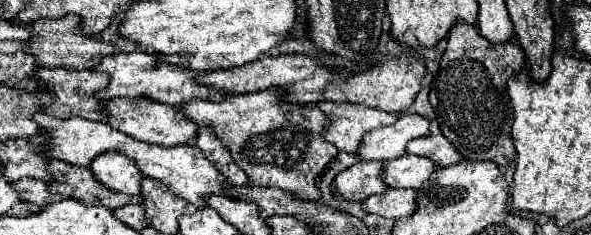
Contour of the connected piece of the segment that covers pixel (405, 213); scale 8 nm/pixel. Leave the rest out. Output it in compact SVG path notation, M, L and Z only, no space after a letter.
M387 189L381 195L369 195L363 203L367 213L375 213L389 219L409 217L417 209L417 191L413 189Z

